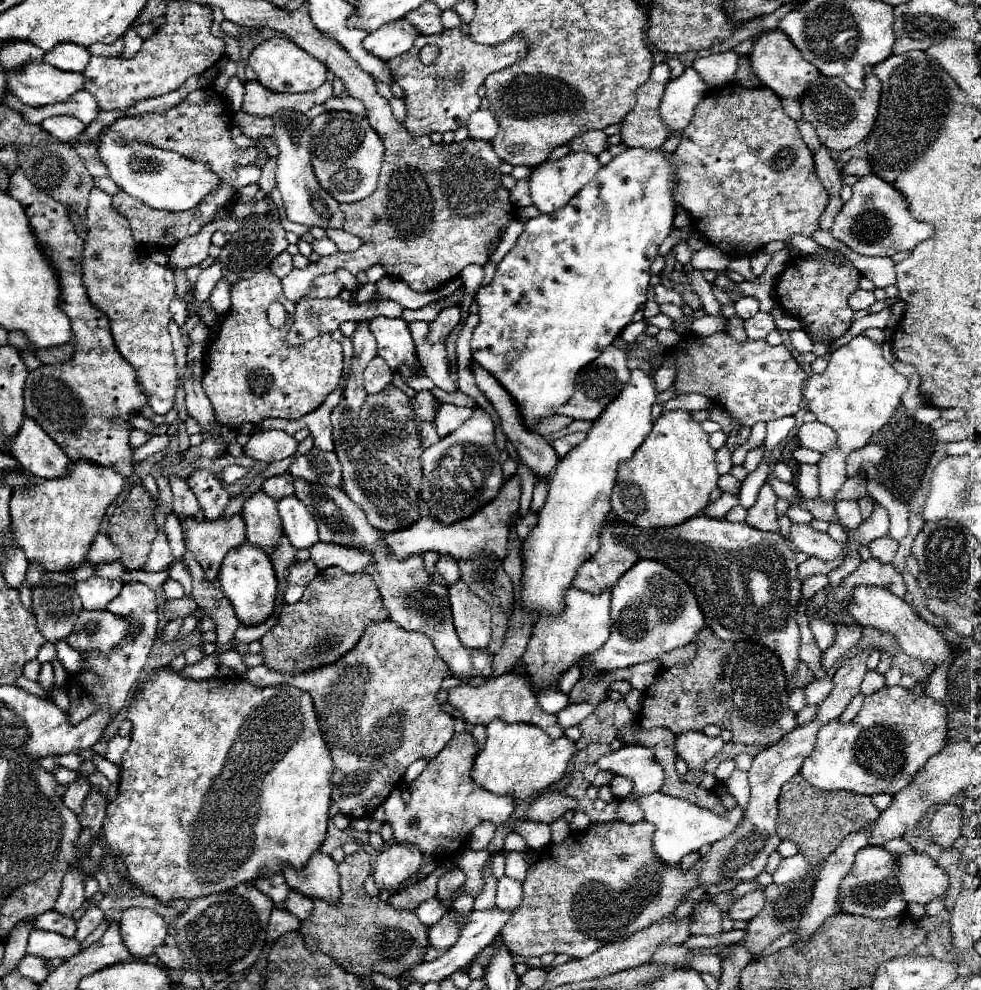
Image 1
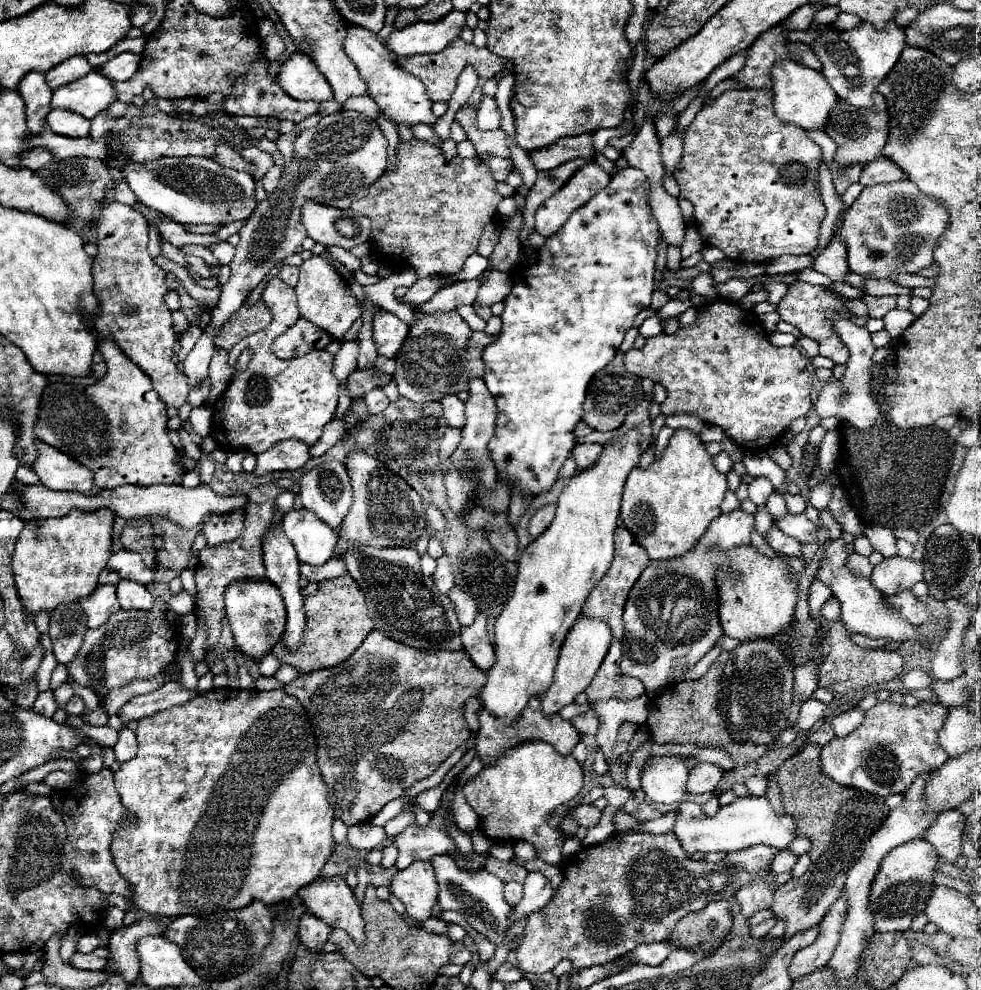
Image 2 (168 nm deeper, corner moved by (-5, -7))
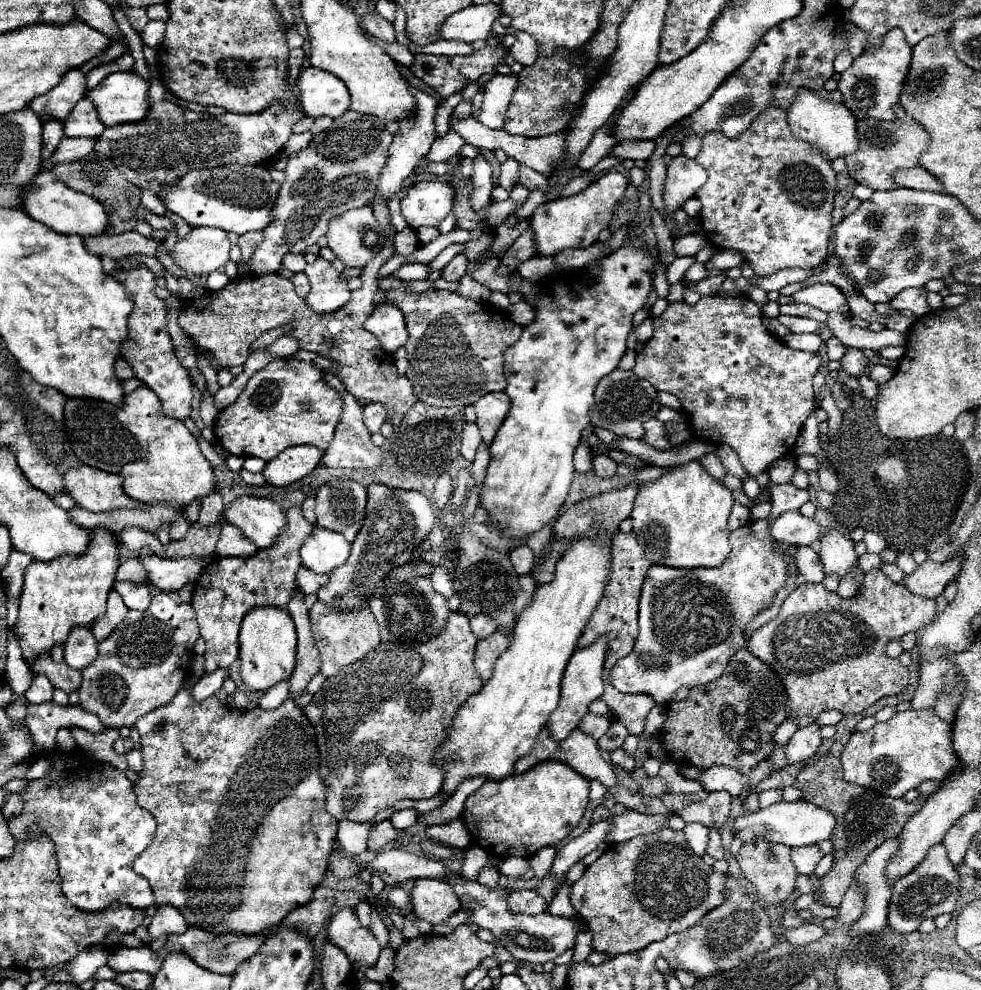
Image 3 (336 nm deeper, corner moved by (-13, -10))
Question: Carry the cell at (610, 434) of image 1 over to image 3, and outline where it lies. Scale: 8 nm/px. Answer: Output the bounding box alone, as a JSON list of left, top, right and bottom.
[435,522,613,794]

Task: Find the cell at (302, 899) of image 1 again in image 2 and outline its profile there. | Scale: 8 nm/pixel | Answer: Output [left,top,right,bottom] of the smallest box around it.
[299,913,331,953]

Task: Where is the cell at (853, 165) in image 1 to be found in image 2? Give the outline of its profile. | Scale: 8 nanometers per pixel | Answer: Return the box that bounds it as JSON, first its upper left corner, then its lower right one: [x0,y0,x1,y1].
[859,157,907,185]

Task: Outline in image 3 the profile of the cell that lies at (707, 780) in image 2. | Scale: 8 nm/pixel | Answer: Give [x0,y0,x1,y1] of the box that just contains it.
[680,792,731,826]

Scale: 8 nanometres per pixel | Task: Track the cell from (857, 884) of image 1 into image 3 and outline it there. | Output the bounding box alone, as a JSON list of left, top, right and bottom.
[887,844,959,934]

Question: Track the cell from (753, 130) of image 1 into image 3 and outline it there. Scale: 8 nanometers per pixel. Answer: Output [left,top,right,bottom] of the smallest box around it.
[695,108,835,276]

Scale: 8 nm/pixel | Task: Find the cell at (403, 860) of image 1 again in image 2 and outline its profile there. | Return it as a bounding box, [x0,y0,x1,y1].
[391,861,437,921]

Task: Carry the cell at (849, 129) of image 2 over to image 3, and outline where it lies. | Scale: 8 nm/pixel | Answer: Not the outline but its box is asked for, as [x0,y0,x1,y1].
[845,106,929,190]

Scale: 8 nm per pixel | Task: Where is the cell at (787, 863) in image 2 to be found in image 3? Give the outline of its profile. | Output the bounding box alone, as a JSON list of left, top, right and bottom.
[791,846,823,874]

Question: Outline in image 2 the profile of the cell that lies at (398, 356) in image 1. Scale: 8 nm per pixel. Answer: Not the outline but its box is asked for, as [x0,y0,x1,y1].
[373,311,407,357]

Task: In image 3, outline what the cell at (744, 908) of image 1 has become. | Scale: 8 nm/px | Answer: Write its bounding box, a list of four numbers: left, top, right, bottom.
[737,838,797,904]

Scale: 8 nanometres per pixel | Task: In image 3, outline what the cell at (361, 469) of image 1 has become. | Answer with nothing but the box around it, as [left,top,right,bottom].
[317,484,435,608]

